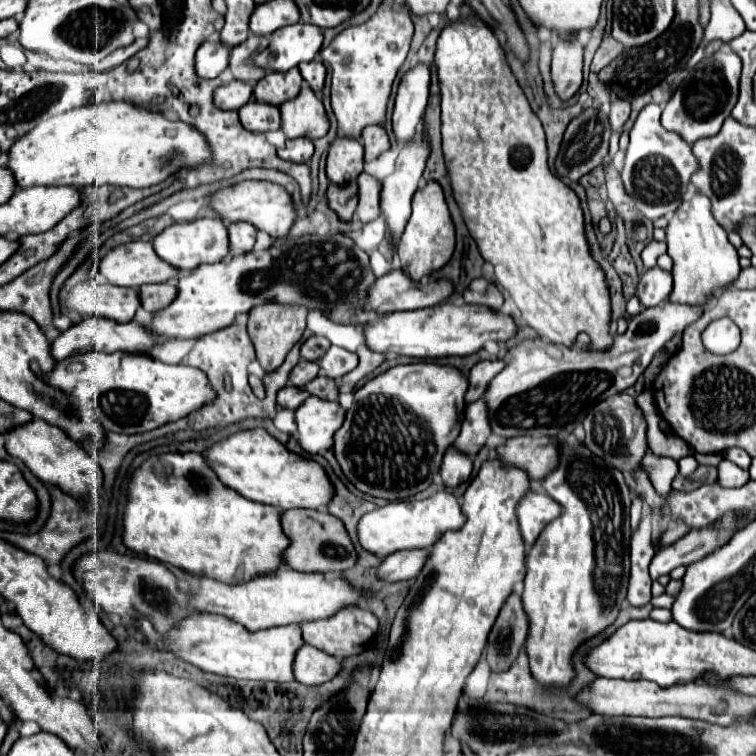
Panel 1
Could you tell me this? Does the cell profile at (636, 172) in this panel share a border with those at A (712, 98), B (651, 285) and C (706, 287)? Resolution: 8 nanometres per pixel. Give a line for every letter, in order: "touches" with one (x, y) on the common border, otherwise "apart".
A: touches (671, 131)
B: apart
C: touches (675, 210)

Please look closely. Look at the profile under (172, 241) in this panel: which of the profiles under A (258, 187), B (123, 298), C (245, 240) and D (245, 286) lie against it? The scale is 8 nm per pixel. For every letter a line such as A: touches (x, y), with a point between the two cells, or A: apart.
A: touches (221, 219)
B: apart
C: touches (228, 239)
D: touches (204, 263)

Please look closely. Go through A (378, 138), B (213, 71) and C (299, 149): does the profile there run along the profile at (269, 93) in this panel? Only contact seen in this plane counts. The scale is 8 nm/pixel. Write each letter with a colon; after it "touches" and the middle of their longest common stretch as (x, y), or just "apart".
A: apart
B: apart
C: apart

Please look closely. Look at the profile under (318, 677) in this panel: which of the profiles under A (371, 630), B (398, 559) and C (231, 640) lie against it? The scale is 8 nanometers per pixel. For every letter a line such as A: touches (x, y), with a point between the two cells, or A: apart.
A: touches (323, 651)
B: apart
C: touches (293, 662)

